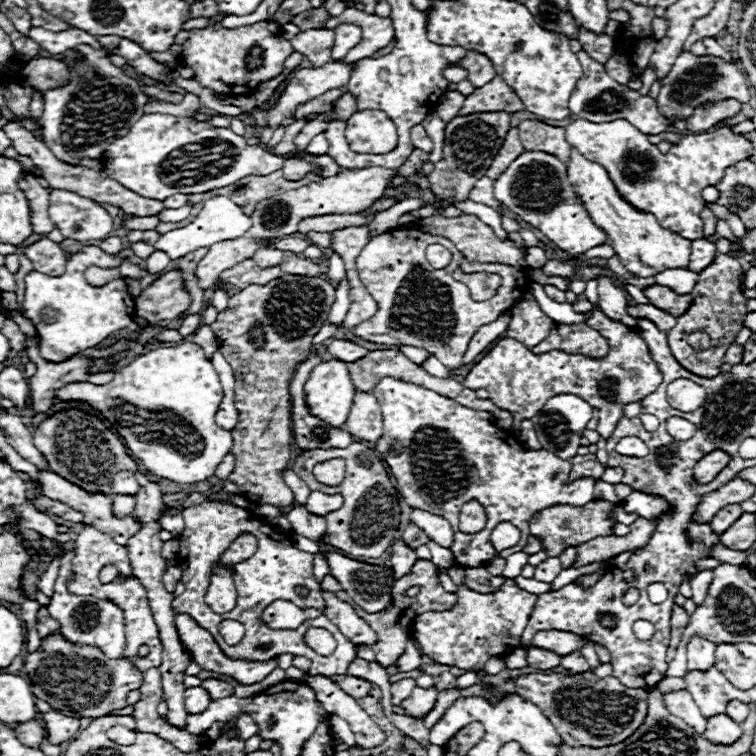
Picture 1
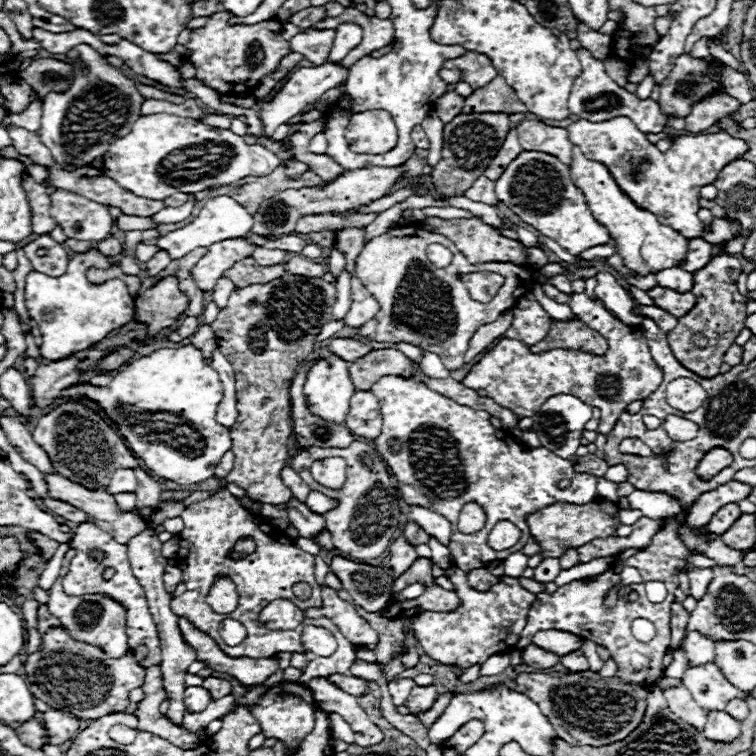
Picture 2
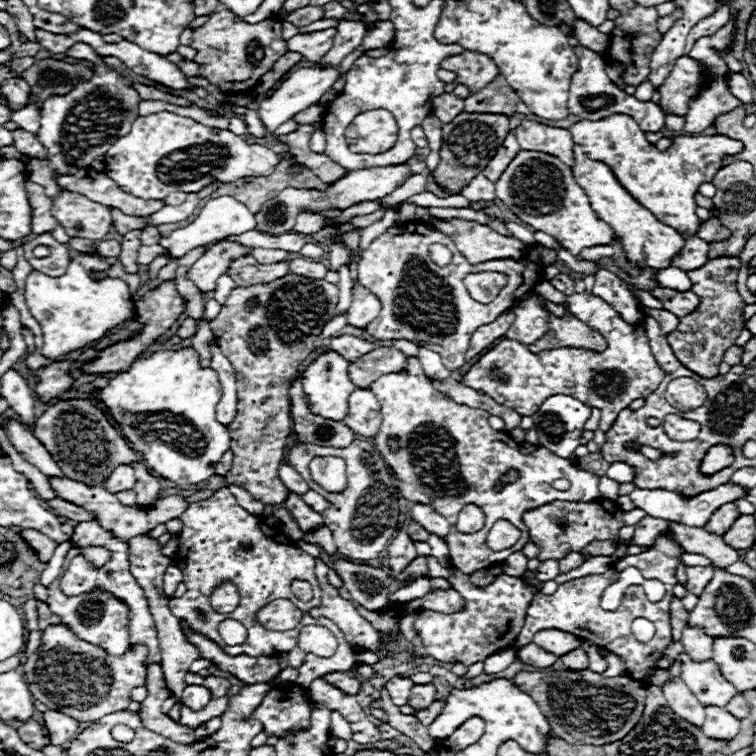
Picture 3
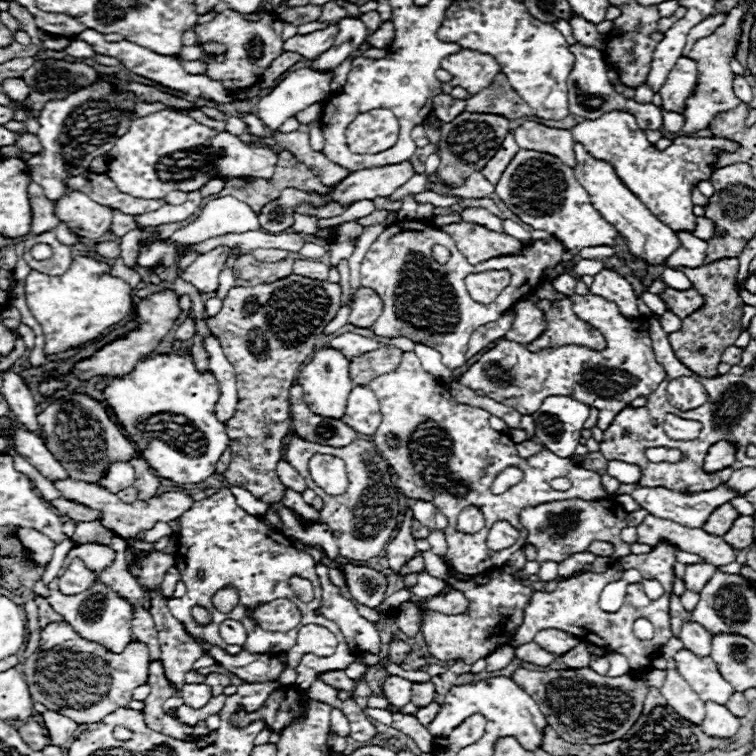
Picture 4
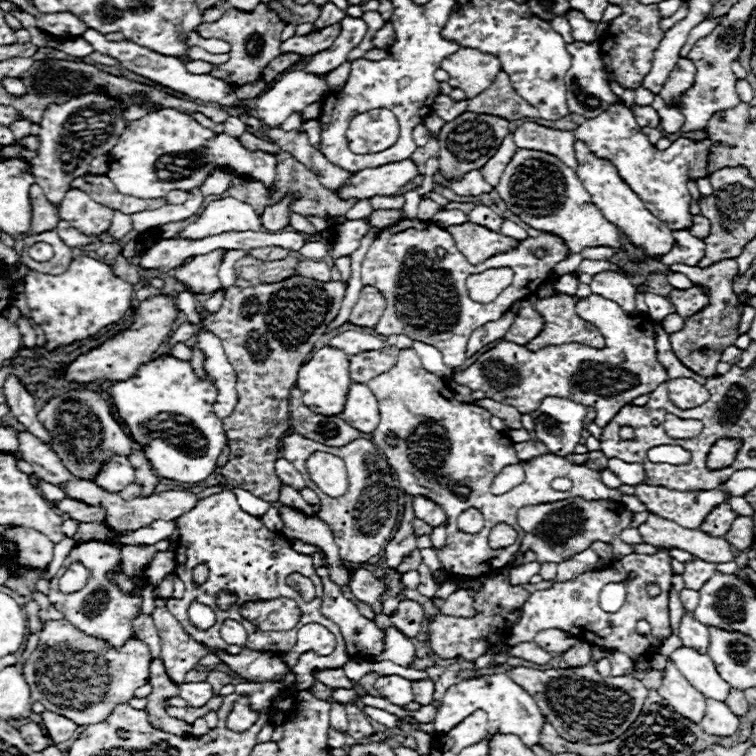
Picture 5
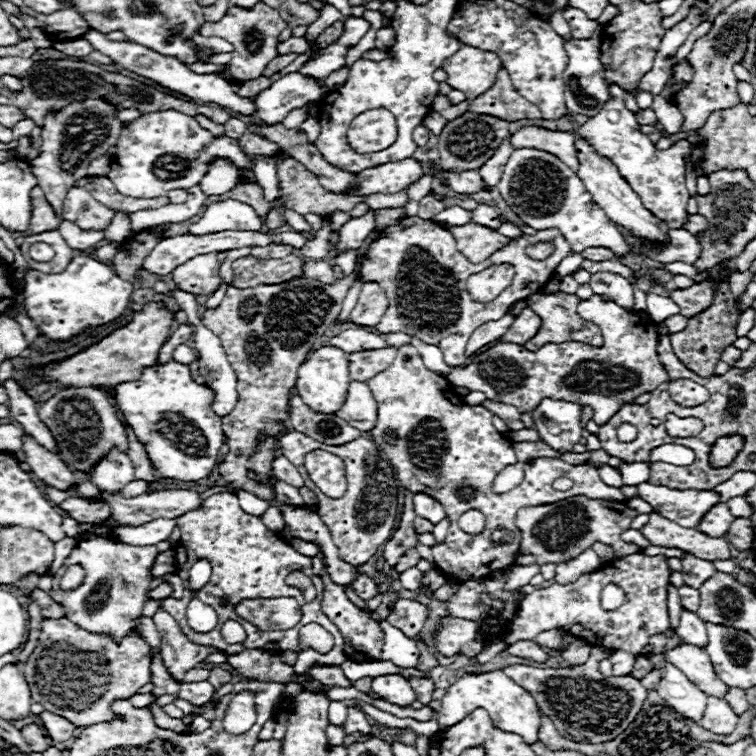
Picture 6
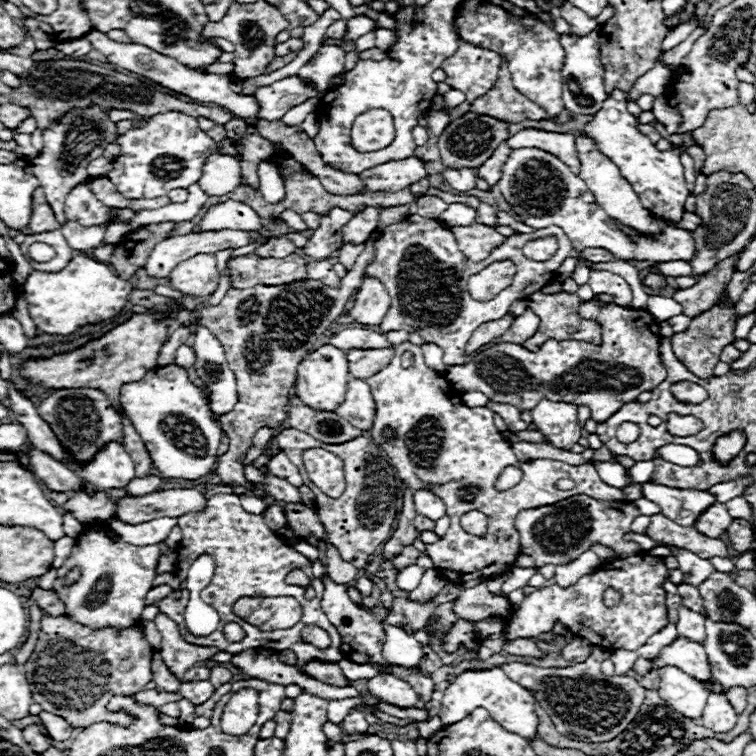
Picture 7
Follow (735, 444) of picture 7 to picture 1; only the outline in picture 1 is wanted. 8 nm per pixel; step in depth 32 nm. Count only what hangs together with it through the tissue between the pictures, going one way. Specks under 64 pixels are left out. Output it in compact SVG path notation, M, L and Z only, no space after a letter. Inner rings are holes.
M710 452L710 456L704 456L696 468L694 468L694 478L708 484L708 480L714 480L714 476L728 464L728 456L724 452Z

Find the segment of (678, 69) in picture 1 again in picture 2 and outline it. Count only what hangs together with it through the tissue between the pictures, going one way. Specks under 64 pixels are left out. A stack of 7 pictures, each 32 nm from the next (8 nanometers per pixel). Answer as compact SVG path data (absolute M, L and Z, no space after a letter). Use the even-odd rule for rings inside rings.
M682 54L676 58L676 64L672 68L672 72L666 76L666 80L660 86L660 110L664 112L664 116L676 116L676 118L686 118L692 104L704 100L704 96L712 94L716 88L724 90L728 96L736 96L736 100L740 102L750 102L752 100L752 88L750 82L746 78L746 74L742 74L740 70L734 70L726 64L720 62L708 62L708 60L700 60L694 58L690 54ZM680 80L680 86L678 86Z

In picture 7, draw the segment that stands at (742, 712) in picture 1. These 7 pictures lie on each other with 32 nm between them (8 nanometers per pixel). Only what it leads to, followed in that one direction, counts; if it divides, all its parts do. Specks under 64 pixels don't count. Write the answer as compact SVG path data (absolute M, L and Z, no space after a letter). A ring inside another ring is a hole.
M730 688L730 690L726 690L726 696L728 696L728 702L732 704L732 708L738 714L742 714L746 710L746 706L748 706L748 702L746 702L746 688Z

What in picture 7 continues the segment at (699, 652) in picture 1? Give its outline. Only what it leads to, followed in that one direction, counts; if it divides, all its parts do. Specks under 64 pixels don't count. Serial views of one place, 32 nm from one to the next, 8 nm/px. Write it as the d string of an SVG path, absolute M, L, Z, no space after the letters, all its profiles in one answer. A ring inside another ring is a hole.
M680 606L678 610L678 636L684 636L692 642L704 644L706 640L706 628L704 628L704 618L692 610L688 610L686 606Z

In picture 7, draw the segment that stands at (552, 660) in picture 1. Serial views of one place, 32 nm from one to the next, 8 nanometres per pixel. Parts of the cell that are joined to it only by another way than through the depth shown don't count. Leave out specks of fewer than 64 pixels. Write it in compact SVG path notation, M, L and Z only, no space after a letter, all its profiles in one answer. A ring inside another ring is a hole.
M514 640L514 642L506 642L504 644L504 650L508 654L514 654L514 656L532 656L532 658L542 658L542 650L536 646L536 642L532 640Z

